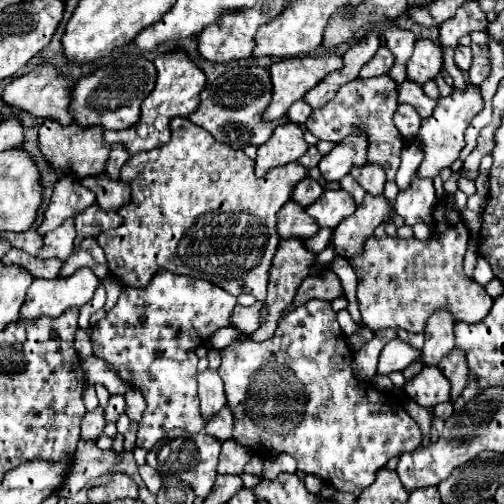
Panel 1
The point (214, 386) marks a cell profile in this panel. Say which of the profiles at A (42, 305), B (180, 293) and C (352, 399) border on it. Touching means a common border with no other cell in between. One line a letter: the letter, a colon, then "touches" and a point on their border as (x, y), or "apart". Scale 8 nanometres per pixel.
A: apart
B: touches (199, 399)
C: touches (223, 386)

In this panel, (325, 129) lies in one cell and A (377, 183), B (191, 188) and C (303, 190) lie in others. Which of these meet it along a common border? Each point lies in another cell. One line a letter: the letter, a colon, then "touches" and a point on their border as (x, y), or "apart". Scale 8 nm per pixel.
A: touches (381, 166)
B: apart
C: apart

